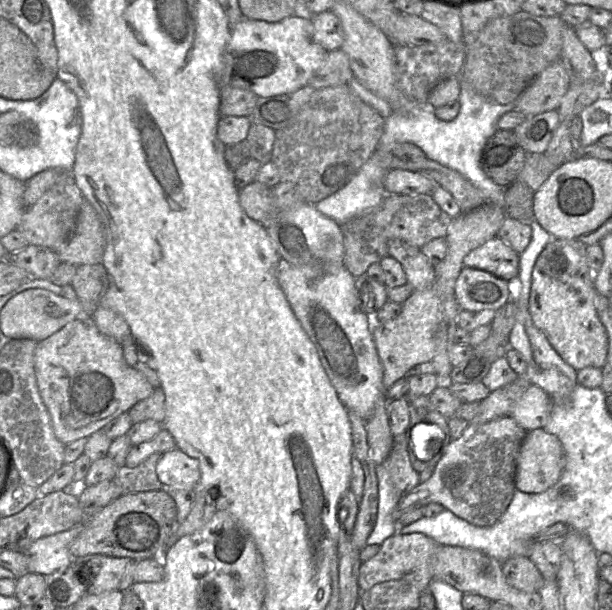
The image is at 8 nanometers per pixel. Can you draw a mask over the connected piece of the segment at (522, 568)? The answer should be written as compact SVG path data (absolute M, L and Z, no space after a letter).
M514 556L502 562L502 572L512 587L525 592L538 592L545 579L527 556Z

